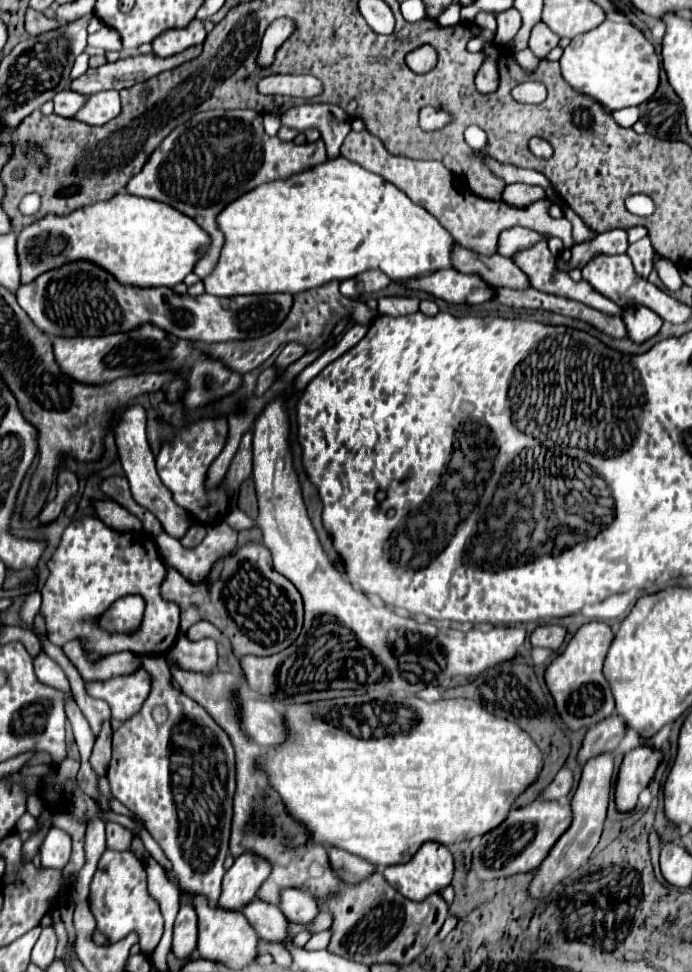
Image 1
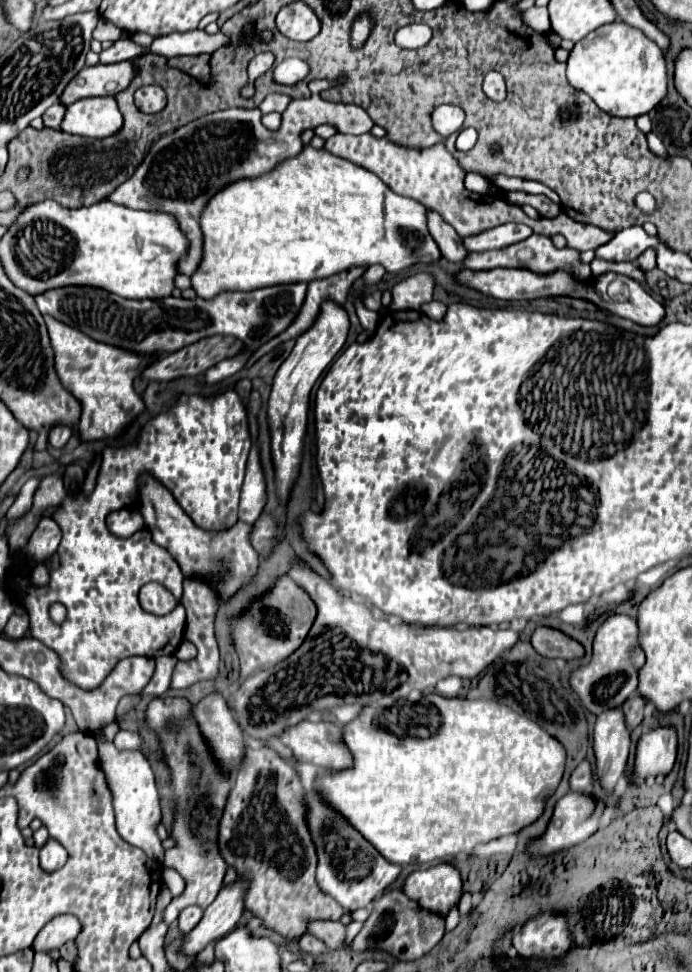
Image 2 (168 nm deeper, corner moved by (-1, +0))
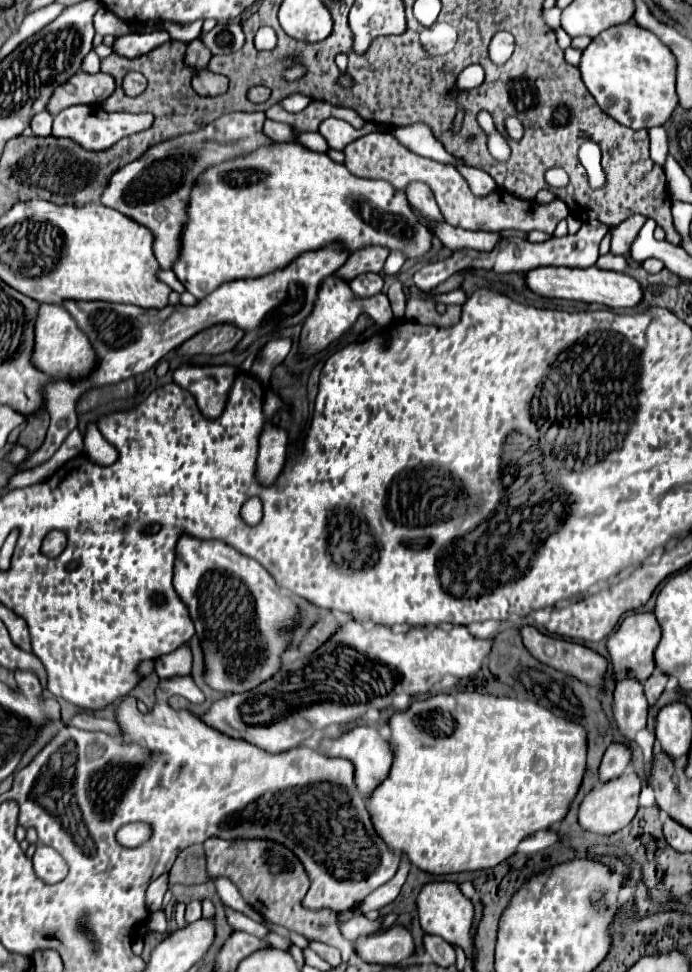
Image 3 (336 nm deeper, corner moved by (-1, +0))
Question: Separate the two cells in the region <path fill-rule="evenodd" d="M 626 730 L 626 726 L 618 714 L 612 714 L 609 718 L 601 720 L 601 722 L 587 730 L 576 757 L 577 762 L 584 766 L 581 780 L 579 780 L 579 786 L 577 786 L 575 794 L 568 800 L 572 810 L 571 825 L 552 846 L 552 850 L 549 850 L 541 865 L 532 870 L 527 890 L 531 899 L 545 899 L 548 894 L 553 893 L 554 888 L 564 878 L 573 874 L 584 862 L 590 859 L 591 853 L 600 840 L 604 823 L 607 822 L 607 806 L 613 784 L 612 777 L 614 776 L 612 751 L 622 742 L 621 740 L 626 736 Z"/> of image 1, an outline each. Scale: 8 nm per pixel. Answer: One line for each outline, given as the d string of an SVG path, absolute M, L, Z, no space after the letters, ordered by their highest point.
M612 714L609 718L601 720L587 730L576 757L577 762L584 766L589 759L597 755L612 753L626 736L626 730L626 726L618 714Z
M606 752L606 754L597 755L589 759L589 762L584 764L579 786L577 786L575 794L568 800L572 810L571 825L559 837L555 845L552 846L552 850L549 850L541 865L532 870L527 890L531 899L545 899L548 894L553 893L554 888L564 878L573 874L584 862L590 859L591 853L595 850L595 846L600 840L604 823L607 822L607 806L613 784L612 777L614 776L613 759L612 753Z

